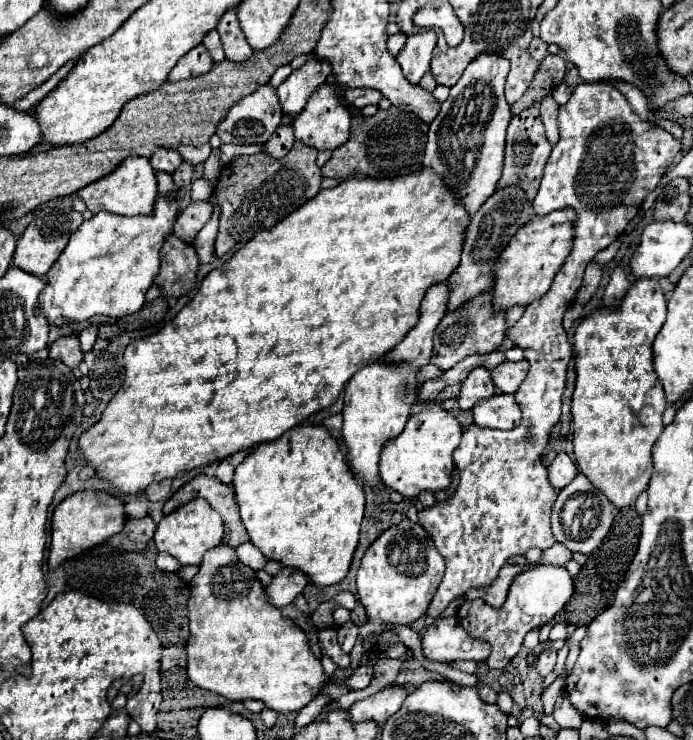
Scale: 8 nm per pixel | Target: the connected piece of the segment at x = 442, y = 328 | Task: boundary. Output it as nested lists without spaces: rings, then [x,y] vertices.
[[[480,294],[478,298],[466,302],[466,306],[460,306],[454,310],[454,314],[446,314],[442,322],[438,324],[434,332],[434,350],[430,364],[438,366],[442,372],[454,368],[458,362],[462,362],[466,356],[472,354],[490,354],[500,348],[506,332],[506,318],[504,312],[496,312],[492,306],[492,294]]]

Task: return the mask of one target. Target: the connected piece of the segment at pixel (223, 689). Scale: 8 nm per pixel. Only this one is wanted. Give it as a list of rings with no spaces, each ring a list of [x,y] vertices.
[[[218,546],[206,552],[198,574],[190,582],[192,596],[188,602],[190,612],[190,642],[186,646],[188,652],[188,678],[204,688],[212,690],[226,700],[244,702],[244,700],[260,700],[266,708],[274,712],[300,712],[304,706],[316,698],[322,688],[334,682],[334,676],[324,674],[320,660],[312,654],[308,646],[306,634],[300,626],[284,618],[282,612],[270,606],[264,598],[264,588],[256,578],[254,570],[244,566],[232,546]]]

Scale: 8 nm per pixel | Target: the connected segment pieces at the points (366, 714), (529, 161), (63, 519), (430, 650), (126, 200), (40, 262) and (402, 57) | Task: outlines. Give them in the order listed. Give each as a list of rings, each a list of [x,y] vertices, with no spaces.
[[[386,686],[378,690],[374,696],[354,702],[348,708],[348,720],[350,722],[376,722],[384,724],[392,714],[396,714],[406,698],[406,692],[398,686]]]
[[[538,102],[532,108],[524,110],[522,114],[512,116],[512,122],[508,126],[508,138],[506,138],[506,160],[504,160],[502,176],[498,180],[498,190],[506,188],[506,186],[522,188],[526,192],[528,202],[532,202],[538,192],[550,150],[552,150],[552,146],[550,146],[550,142],[546,142],[546,136],[542,130],[542,120],[538,118]]]
[[[82,490],[70,494],[66,500],[62,500],[52,516],[52,546],[50,546],[50,570],[60,566],[64,560],[98,546],[106,538],[122,532],[126,524],[126,512],[124,512],[124,500],[108,494],[108,492],[96,492],[96,490]]]
[[[456,618],[436,620],[422,636],[422,654],[432,662],[484,662],[490,656],[490,650],[488,642],[470,636]]]
[[[130,156],[126,158],[126,162],[122,166],[118,166],[118,170],[114,170],[114,174],[82,188],[76,192],[80,200],[84,200],[86,208],[92,214],[98,214],[102,210],[106,212],[114,212],[114,214],[124,214],[124,216],[138,216],[138,214],[152,214],[154,212],[154,202],[158,196],[158,186],[156,186],[156,174],[154,168],[150,166],[148,158],[138,158],[138,156]]]
[[[64,210],[64,212],[48,214],[48,216],[42,216],[40,220],[34,220],[16,244],[14,266],[18,266],[20,270],[24,270],[28,274],[44,276],[50,270],[50,266],[56,262],[56,258],[62,254],[62,250],[66,248],[72,232],[76,232],[82,222],[84,222],[84,218],[76,210]]]
[[[424,30],[420,34],[408,36],[406,46],[396,56],[396,60],[402,66],[402,72],[410,84],[418,84],[422,74],[430,70],[430,58],[432,58],[434,46],[436,46],[434,30]]]

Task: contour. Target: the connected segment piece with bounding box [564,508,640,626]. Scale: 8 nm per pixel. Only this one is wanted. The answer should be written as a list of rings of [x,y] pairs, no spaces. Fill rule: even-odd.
[[[634,508],[628,510],[620,510],[618,516],[614,518],[614,524],[610,528],[610,534],[606,536],[606,540],[602,542],[602,546],[588,556],[586,564],[582,566],[582,570],[578,572],[578,576],[574,578],[574,596],[570,598],[570,602],[564,606],[566,612],[566,624],[574,624],[574,626],[586,626],[590,624],[602,610],[606,610],[616,594],[618,582],[624,578],[630,560],[634,558],[636,552],[636,544],[640,538],[640,514]]]

